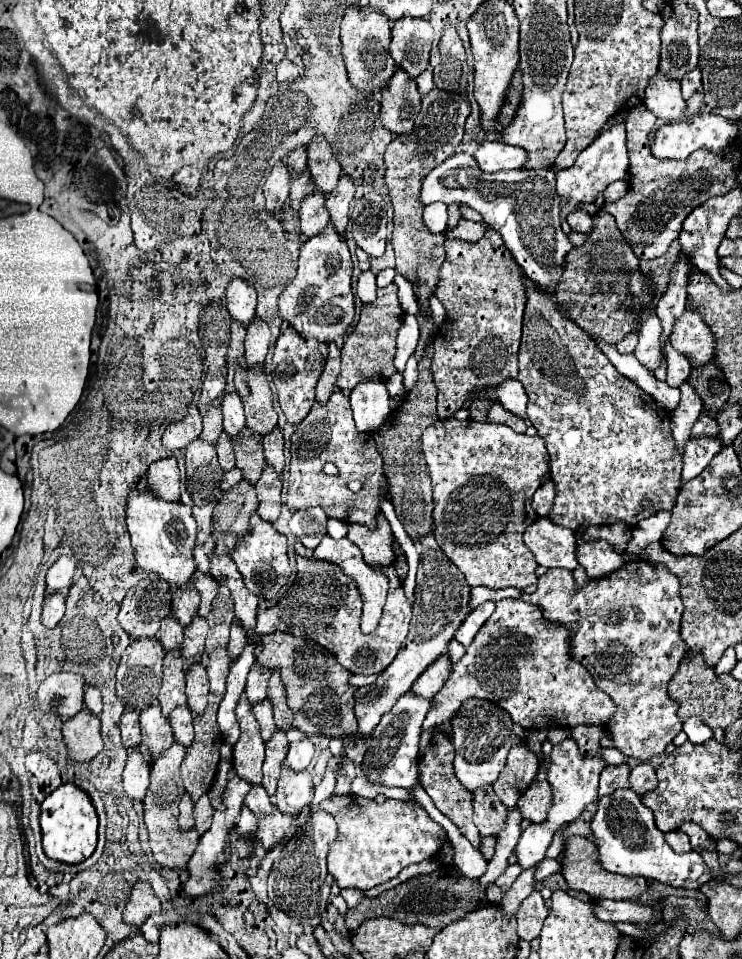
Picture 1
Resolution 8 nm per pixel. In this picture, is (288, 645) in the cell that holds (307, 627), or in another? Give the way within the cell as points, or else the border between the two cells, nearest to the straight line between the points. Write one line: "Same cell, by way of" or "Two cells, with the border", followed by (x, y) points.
Two cells, with the border (257, 638), (273, 635), (275, 632), (286, 632), (299, 638), (314, 640), (323, 648), (329, 650), (331, 654), (334, 654), (337, 662), (352, 675)

